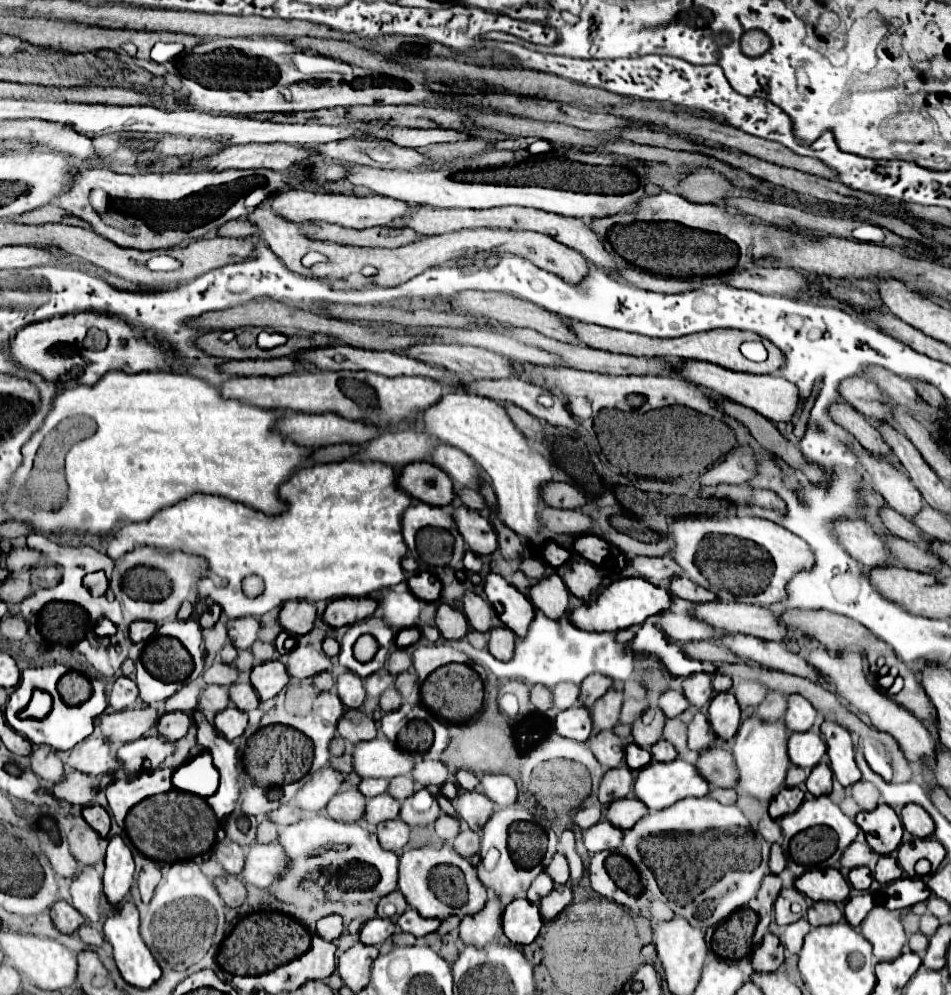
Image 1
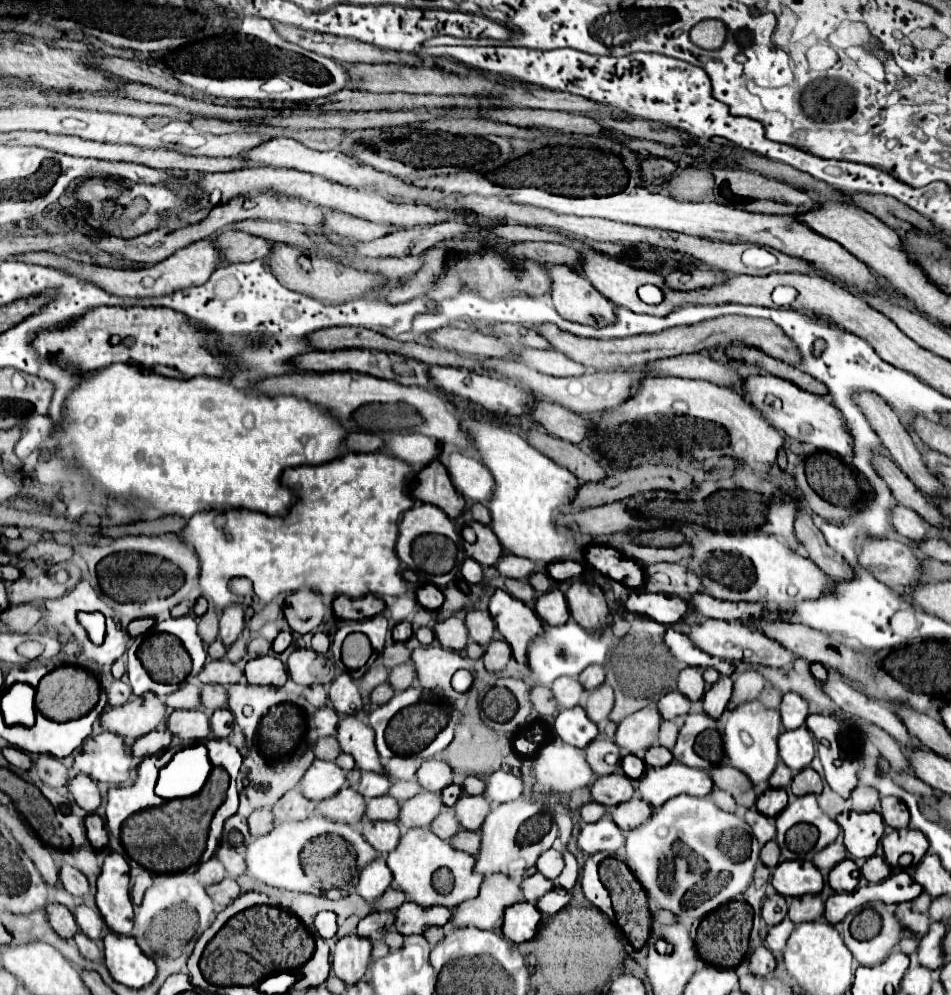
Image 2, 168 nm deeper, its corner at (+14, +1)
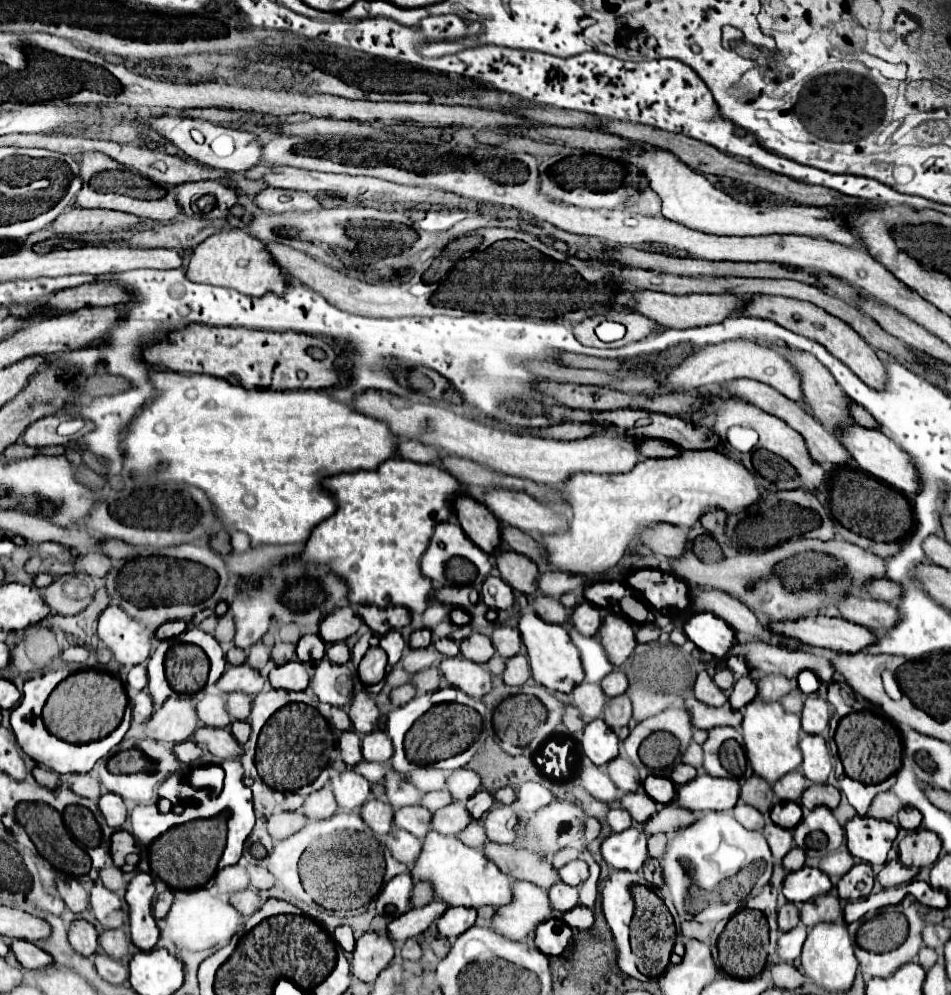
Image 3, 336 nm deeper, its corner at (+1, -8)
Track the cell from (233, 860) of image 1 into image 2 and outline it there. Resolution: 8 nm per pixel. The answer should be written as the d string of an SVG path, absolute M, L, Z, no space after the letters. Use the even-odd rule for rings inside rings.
M222 846L222 850L218 848L216 858L224 864L230 878L238 878L238 876L242 876L246 872L244 856L240 852L236 852L234 848L230 848L230 846Z

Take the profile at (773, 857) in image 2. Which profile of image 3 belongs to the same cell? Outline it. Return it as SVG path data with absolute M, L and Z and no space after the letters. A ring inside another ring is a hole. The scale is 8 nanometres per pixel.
M791 849L787 855L785 855L785 859L783 859L783 867L785 867L785 871L787 873L791 873L791 871L797 871L797 869L801 869L805 865L805 853L801 851L801 849Z

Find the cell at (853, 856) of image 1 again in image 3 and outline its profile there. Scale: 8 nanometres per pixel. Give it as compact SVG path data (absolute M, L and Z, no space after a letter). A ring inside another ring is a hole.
M841 845L837 853L829 853L819 861L819 869L825 875L829 875L833 883L837 883L853 865L855 865L855 857L849 853L847 845Z

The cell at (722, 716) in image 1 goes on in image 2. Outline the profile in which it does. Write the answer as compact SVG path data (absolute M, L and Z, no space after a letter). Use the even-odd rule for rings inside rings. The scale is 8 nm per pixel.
M722 676L704 694L704 712L712 718L718 718L724 712L730 696L732 696L732 680L730 680L730 676Z

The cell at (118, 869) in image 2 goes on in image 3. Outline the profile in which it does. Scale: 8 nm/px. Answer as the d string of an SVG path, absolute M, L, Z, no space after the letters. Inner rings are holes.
M135 873L135 877L127 885L125 901L129 905L129 929L131 941L141 951L151 951L157 943L159 929L155 925L151 913L151 899L153 899L153 879L149 873Z

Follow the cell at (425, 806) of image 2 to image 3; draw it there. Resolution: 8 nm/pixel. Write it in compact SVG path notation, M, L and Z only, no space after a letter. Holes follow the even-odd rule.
M453 801L447 807L433 813L431 829L441 835L457 835L461 829L465 829L465 825L469 825L469 821L471 817L465 805L461 801Z

